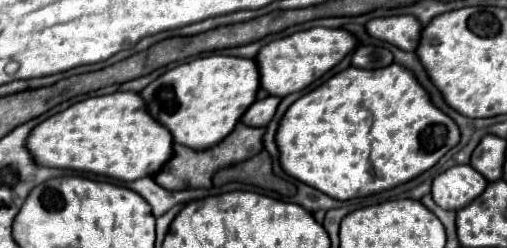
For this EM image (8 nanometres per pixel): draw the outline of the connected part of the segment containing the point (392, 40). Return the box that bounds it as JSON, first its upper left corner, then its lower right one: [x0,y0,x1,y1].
[366,16,422,52]

